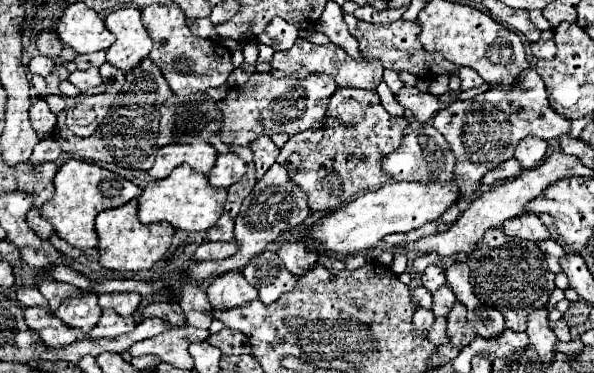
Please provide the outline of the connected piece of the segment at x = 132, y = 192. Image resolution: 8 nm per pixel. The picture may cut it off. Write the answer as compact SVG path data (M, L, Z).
M66 160L66 164L54 176L56 192L54 196L40 208L42 216L52 222L54 232L72 246L78 248L94 248L98 246L98 236L94 230L94 218L108 208L118 208L132 198L142 194L142 188L132 184L130 180L82 160Z

